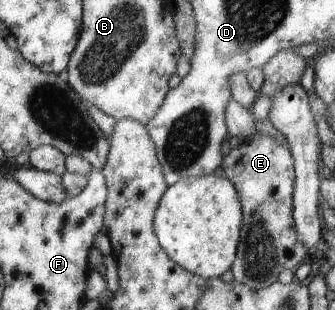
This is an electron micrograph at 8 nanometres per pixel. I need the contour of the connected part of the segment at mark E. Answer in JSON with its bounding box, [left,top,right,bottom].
[221,132,307,290]

